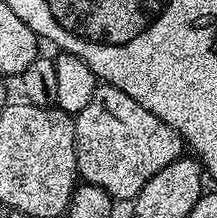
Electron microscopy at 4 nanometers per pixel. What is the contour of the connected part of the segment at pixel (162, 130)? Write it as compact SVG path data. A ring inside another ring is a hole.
M101 83L90 98L86 110L75 113L76 171L86 184L102 186L113 201L131 202L136 195L170 162L185 155L184 140L162 118L150 114L146 106L138 106L130 94L112 84Z

